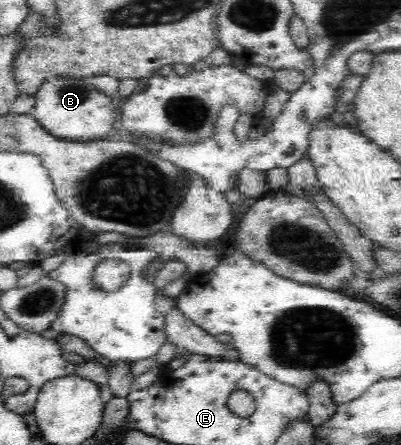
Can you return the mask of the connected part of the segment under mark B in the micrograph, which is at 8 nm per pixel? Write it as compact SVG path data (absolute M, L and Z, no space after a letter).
M50 75L39 85L36 94L33 96L35 105L31 115L56 137L64 137L71 141L89 141L100 139L102 136L110 136L114 112L110 98L88 79L80 79L72 75Z

